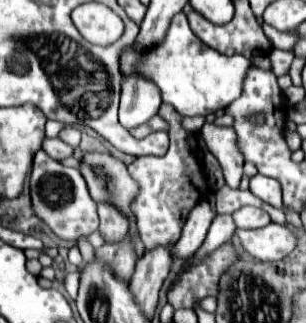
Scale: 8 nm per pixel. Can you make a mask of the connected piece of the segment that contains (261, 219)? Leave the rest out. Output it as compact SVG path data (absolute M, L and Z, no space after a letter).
M241 207L233 213L233 221L239 229L259 229L271 223L269 215L257 207Z

